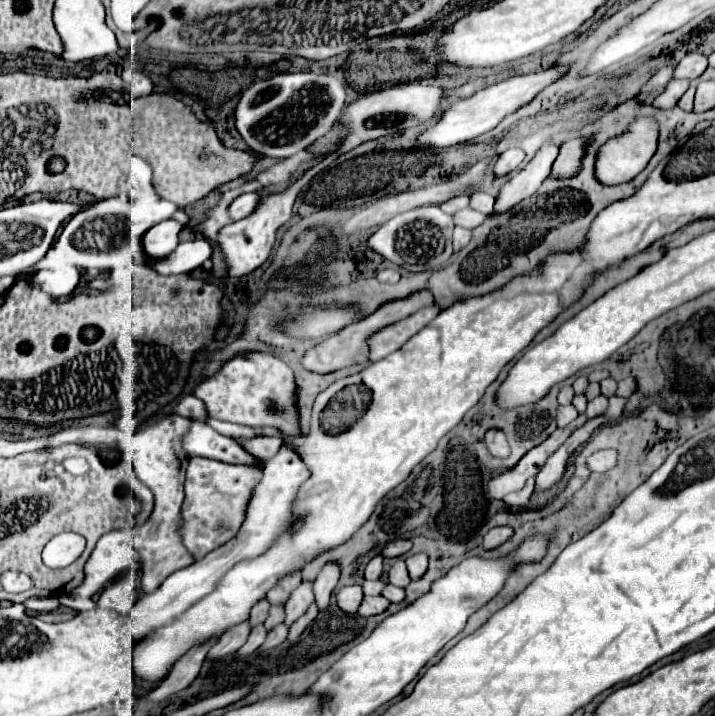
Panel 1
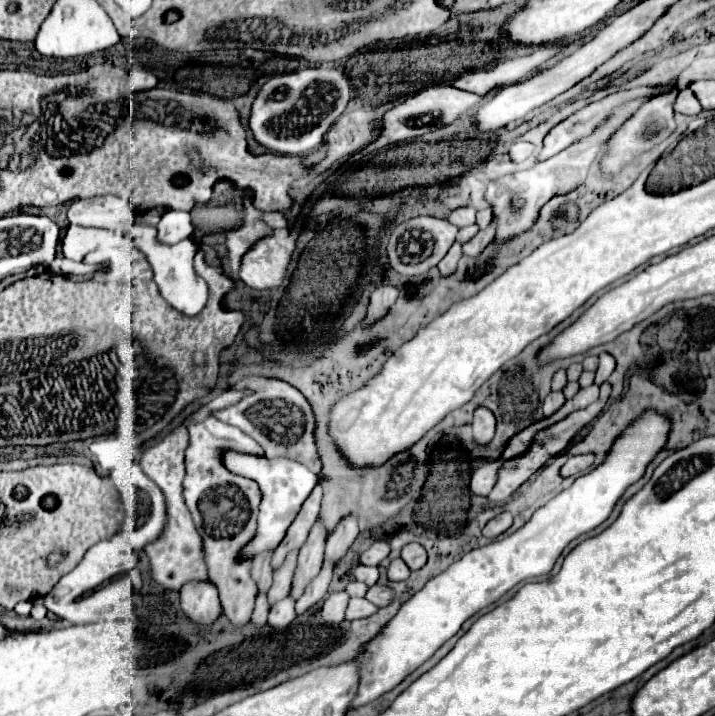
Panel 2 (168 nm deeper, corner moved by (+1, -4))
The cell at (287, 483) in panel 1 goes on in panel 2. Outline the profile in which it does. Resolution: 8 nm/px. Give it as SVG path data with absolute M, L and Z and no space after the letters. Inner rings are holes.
M224 452L222 460L226 462L230 472L234 472L238 476L244 476L244 478L256 480L260 490L262 490L262 504L260 504L260 514L258 514L258 534L254 536L254 540L250 544L246 544L244 554L246 556L256 556L256 554L260 554L268 548L276 548L278 542L286 534L286 528L296 518L300 506L304 504L304 500L308 498L312 488L318 484L318 476L312 474L304 464L300 464L296 460L288 460L288 458L268 460L264 456Z

